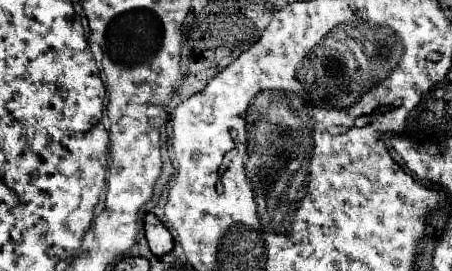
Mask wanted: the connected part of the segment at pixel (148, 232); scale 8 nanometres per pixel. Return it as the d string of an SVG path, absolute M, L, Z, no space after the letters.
M153 213L145 215L145 237L147 237L147 243L155 255L165 255L173 249L171 233Z

